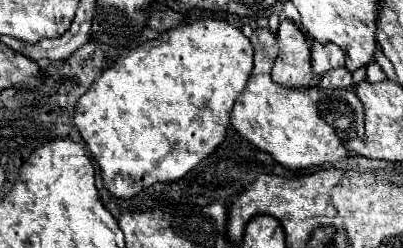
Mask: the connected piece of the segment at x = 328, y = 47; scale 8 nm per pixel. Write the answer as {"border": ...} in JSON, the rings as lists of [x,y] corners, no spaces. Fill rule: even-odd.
{"border":[[[315,42],[311,46],[311,64],[313,64],[313,72],[317,76],[323,76],[325,72],[345,64],[345,52],[341,52],[341,48],[337,48],[335,44],[317,44]]]}

